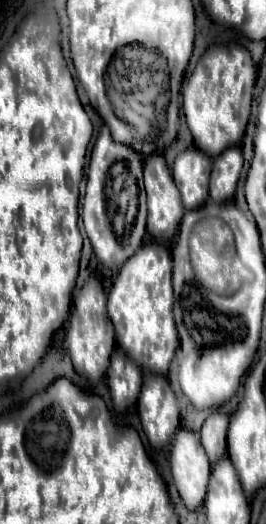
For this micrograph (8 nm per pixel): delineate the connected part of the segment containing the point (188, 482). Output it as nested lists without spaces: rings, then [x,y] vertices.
[[[179,428],[171,442],[171,474],[187,508],[199,508],[207,494],[211,474],[209,458],[199,442],[199,434]]]

